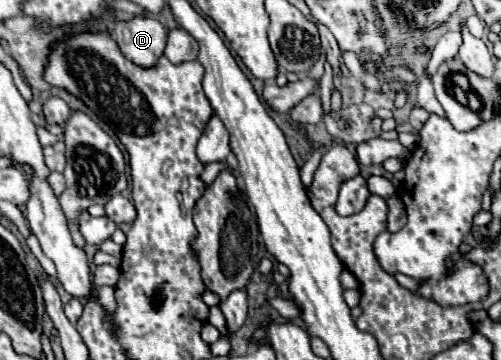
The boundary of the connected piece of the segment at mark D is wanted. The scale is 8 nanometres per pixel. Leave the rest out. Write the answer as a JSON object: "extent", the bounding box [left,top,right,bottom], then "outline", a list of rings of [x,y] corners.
{"extent":[114,16,166,68],"outline":[[[138,16],[130,22],[116,22],[114,40],[120,52],[140,68],[156,66],[166,48],[166,28],[152,18]]]}

